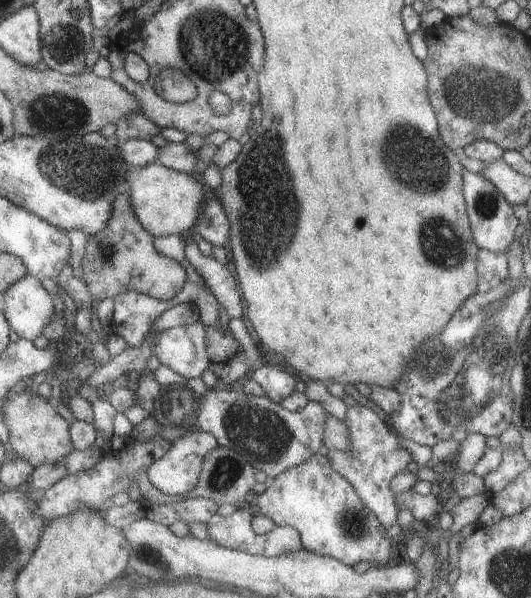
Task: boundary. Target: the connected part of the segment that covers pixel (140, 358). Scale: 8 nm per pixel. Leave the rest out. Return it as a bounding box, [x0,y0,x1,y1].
[82,330,155,390]

